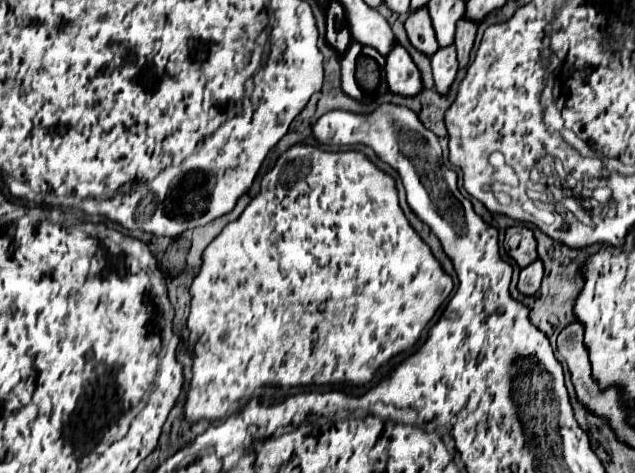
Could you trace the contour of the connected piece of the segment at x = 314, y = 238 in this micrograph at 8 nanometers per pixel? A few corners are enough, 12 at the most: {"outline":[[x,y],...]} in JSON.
{"outline":[[363,151],[203,251],[189,423],[367,383],[453,291]]}

